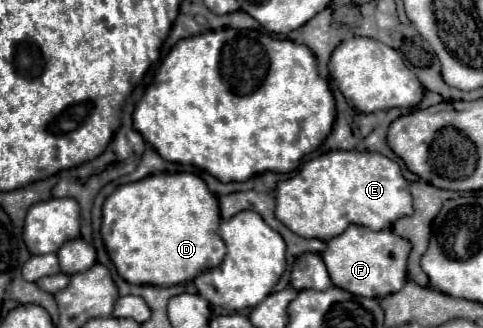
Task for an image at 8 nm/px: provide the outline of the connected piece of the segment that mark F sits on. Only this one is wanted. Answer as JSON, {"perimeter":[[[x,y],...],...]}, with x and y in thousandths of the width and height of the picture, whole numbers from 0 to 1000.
{"perimeter":[[[725,686],[708,716],[687,723],[675,747],[679,753],[667,771],[667,790],[679,814],[687,863],[704,881],[716,881],[720,893],[791,912],[799,899],[828,887],[832,869],[841,863],[849,741],[824,723],[812,698],[766,704],[749,686]]]}

